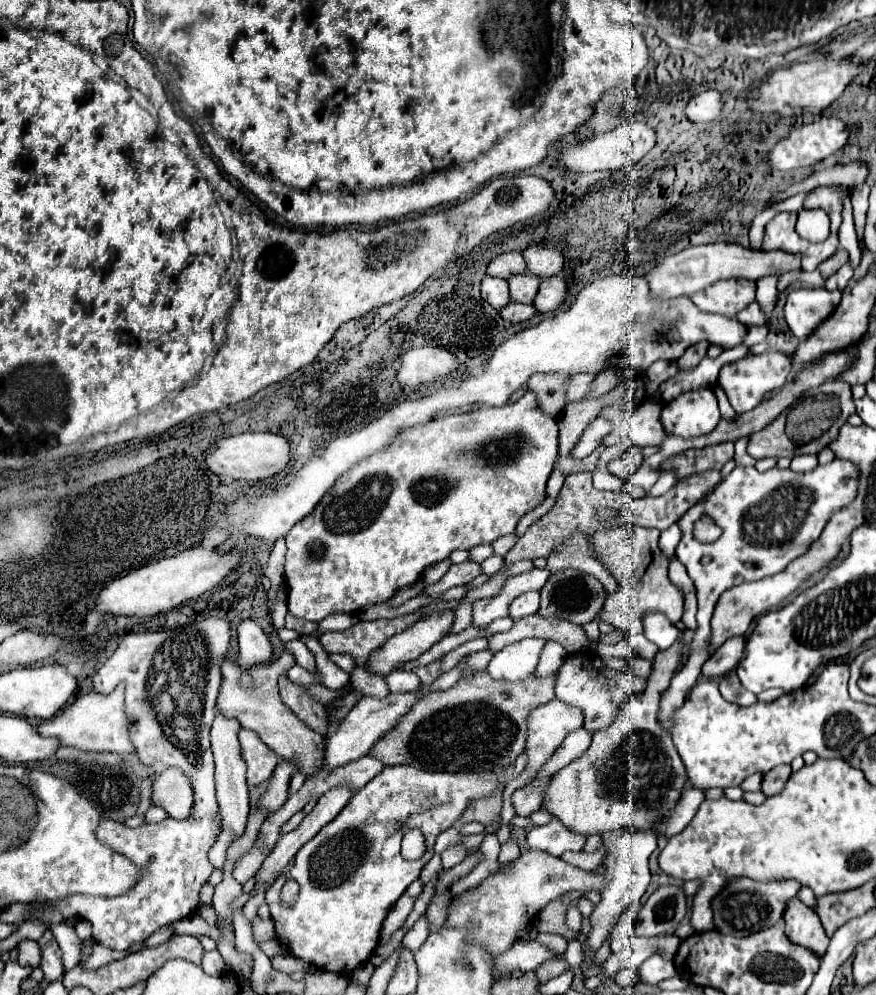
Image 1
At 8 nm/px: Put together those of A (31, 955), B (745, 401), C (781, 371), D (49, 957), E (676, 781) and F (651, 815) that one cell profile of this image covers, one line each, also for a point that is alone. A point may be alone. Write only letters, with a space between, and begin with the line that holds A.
A
B C
D
E F

